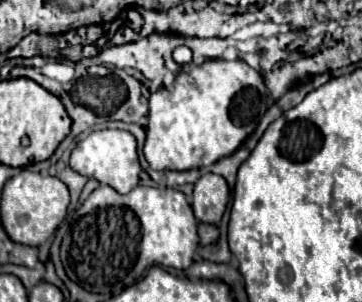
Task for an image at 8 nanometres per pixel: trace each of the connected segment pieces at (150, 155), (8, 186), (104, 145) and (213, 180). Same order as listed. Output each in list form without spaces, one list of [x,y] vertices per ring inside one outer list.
[[[211,59],[193,65],[191,71],[179,73],[169,87],[161,87],[149,99],[149,125],[143,155],[151,169],[157,171],[187,171],[193,167],[207,167],[221,157],[231,155],[255,131],[259,119],[267,111],[265,83],[259,71],[251,69],[245,61]]]
[[[21,169],[21,173],[7,179],[3,187],[1,221],[7,235],[15,243],[39,247],[55,233],[59,223],[65,219],[67,207],[69,207],[69,189],[63,181],[51,175],[41,175],[41,173]]]
[[[105,129],[105,131],[95,131],[77,147],[71,151],[71,169],[77,171],[79,175],[93,177],[101,185],[113,187],[117,193],[129,193],[135,185],[139,184],[139,157],[137,153],[137,141],[129,131],[119,131],[119,129]]]
[[[207,173],[203,175],[193,189],[193,215],[201,223],[211,223],[217,225],[223,217],[223,211],[229,201],[229,187],[227,181],[221,175]]]

